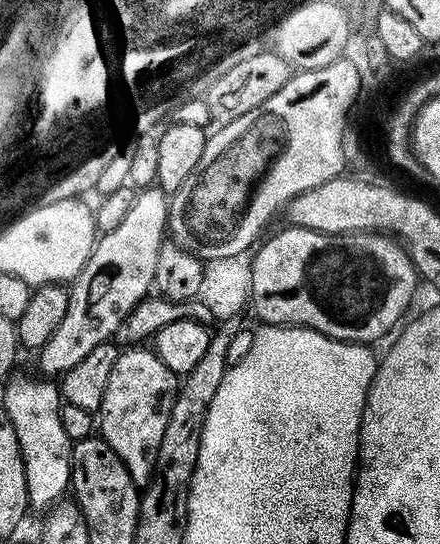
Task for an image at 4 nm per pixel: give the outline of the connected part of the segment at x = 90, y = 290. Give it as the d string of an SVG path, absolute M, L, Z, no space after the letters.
M144 187L136 193L121 224L98 237L90 258L68 289L67 316L55 336L39 352L42 375L51 378L63 376L93 348L110 341L136 305L148 297L154 282L156 261L165 244L163 236L166 237L168 229L168 203L161 188Z

